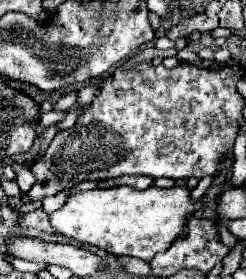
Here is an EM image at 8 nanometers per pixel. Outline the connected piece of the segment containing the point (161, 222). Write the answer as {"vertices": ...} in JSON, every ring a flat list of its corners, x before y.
{"vertices":[[115,186,75,192,67,204,49,218,51,226,67,238,103,248,113,256,133,256,151,262,157,252,165,252,177,238,187,236,187,220,203,206,203,200,191,198,191,188,187,186,173,186,169,190,159,190,155,186,147,190]]}

